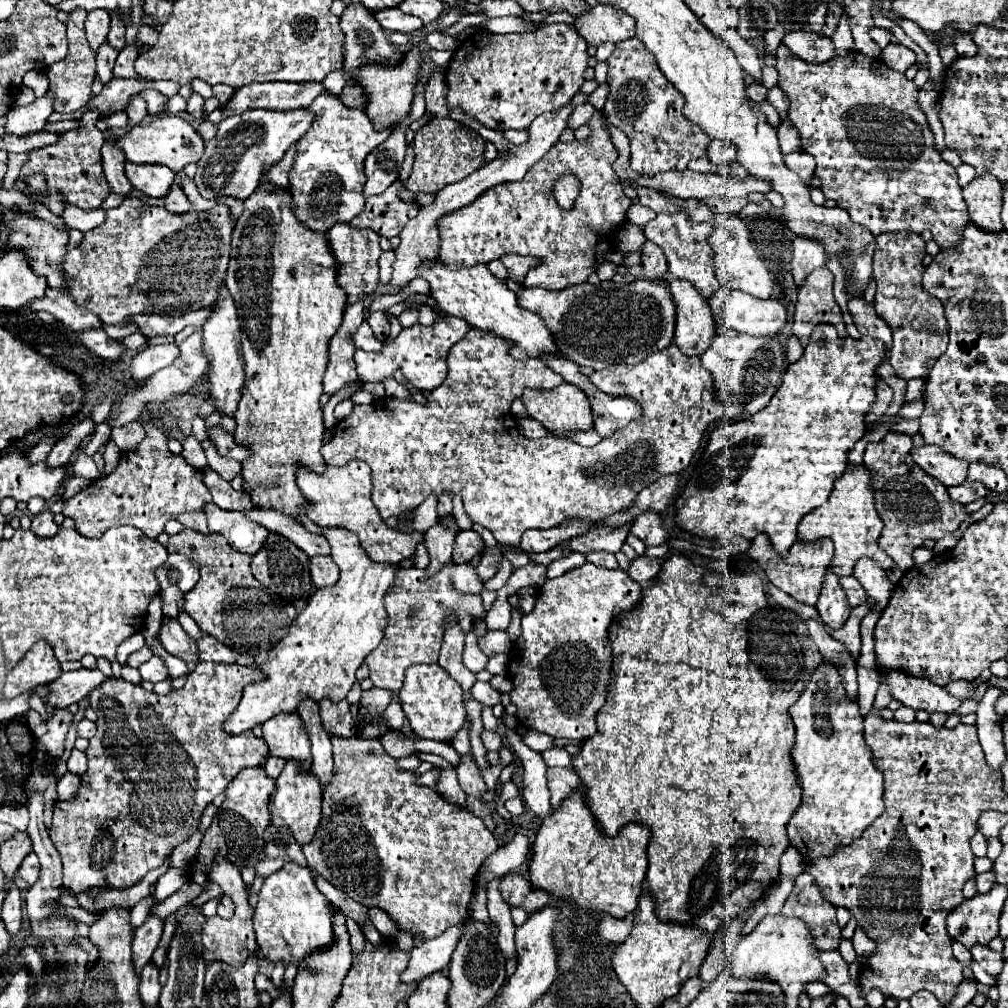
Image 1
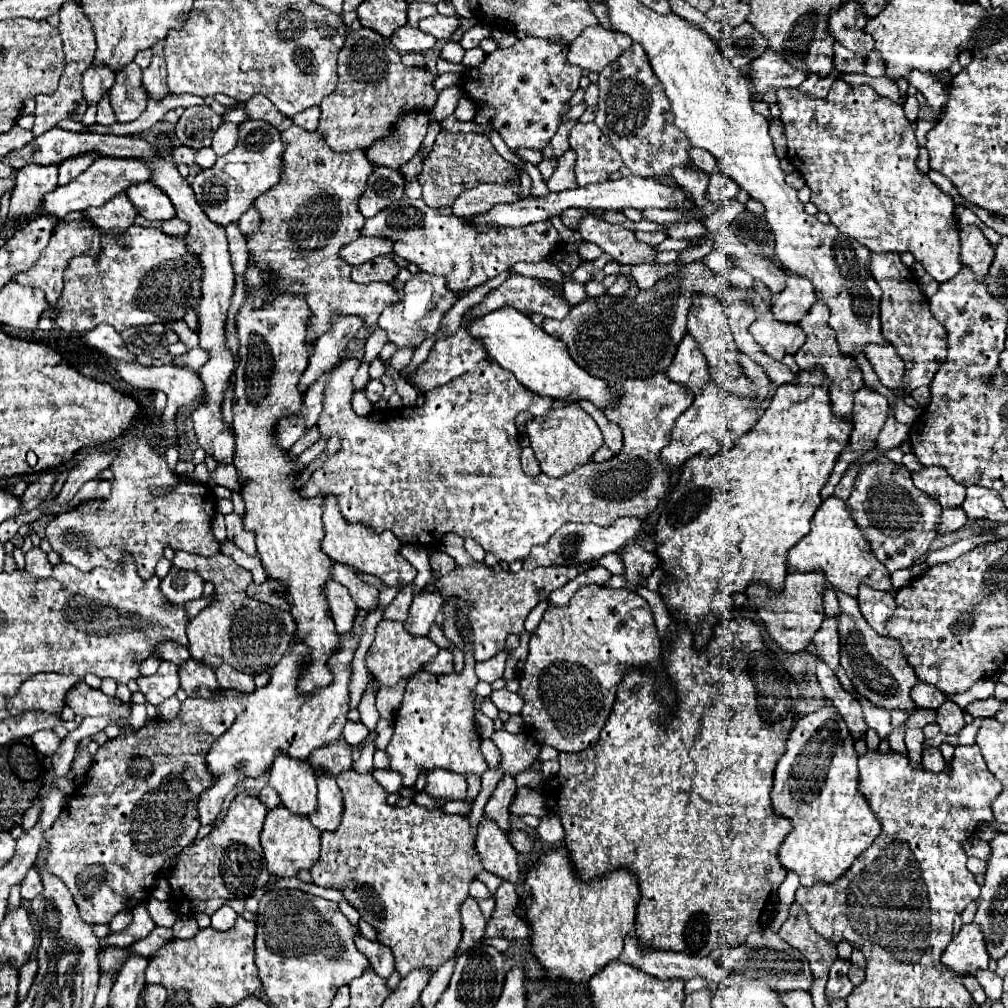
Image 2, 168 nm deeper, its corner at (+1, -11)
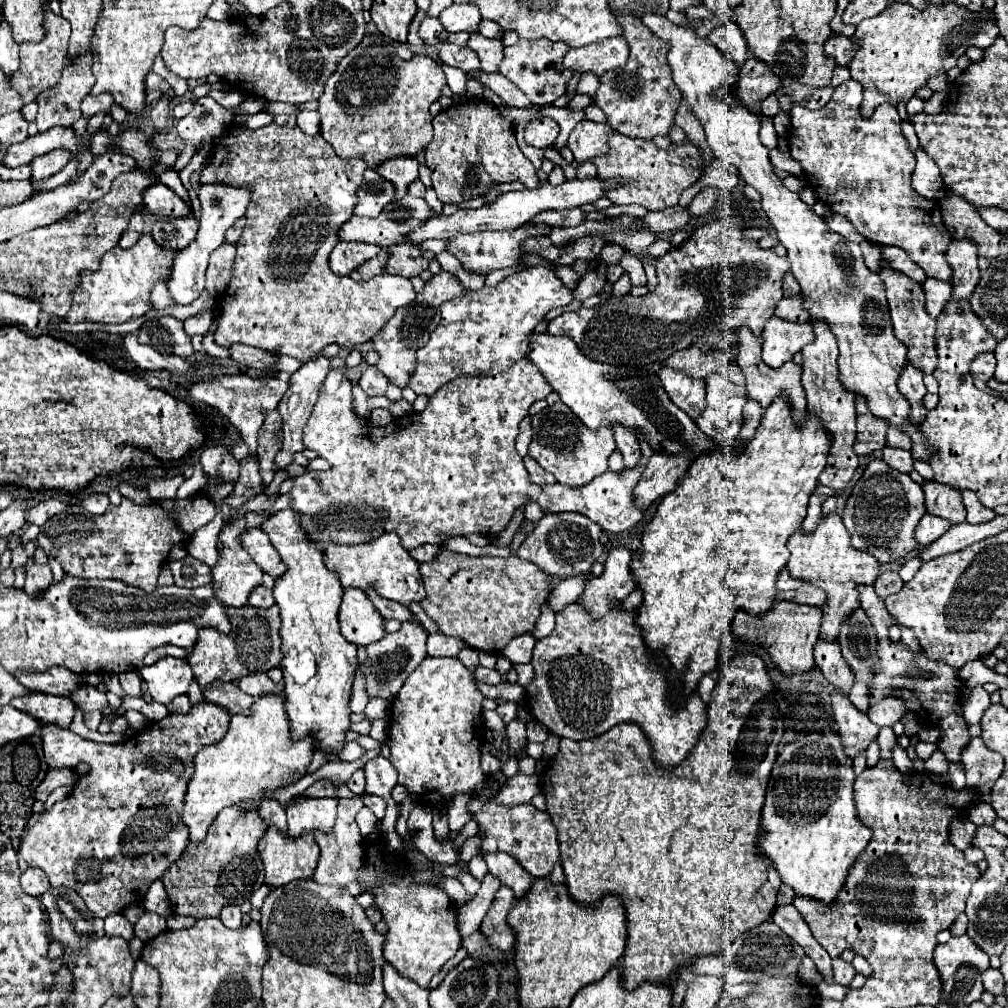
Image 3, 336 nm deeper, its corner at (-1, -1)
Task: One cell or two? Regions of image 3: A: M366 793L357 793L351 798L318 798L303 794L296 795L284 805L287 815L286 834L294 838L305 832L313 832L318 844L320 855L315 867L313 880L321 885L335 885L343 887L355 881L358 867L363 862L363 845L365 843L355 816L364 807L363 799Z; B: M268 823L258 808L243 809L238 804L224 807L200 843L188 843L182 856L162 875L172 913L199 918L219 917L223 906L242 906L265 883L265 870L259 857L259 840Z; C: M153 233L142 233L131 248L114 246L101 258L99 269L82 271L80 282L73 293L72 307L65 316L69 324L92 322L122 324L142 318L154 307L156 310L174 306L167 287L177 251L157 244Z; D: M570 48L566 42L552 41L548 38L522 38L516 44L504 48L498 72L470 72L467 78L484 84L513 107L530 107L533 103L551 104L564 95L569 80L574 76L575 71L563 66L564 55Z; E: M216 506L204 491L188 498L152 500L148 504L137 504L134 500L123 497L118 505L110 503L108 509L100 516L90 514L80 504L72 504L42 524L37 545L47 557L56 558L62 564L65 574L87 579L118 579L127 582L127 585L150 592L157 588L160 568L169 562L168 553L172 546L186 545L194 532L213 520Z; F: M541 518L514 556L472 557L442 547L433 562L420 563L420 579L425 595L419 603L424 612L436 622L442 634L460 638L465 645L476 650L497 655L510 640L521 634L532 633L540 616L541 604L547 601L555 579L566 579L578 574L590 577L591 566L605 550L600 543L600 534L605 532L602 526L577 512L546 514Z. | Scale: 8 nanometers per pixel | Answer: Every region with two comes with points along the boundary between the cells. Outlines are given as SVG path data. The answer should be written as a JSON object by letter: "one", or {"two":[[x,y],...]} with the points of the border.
{"A":{"two":[[337,799],[336,815],[330,829],[324,832],[319,829],[312,831]]},"B":"one","C":{"two":[[167,284],[159,282],[151,290],[149,301],[153,306]]},"D":{"two":[[498,71],[507,77],[532,103]]},"E":"one","F":{"two":[[514,555],[533,561],[554,579]]}}

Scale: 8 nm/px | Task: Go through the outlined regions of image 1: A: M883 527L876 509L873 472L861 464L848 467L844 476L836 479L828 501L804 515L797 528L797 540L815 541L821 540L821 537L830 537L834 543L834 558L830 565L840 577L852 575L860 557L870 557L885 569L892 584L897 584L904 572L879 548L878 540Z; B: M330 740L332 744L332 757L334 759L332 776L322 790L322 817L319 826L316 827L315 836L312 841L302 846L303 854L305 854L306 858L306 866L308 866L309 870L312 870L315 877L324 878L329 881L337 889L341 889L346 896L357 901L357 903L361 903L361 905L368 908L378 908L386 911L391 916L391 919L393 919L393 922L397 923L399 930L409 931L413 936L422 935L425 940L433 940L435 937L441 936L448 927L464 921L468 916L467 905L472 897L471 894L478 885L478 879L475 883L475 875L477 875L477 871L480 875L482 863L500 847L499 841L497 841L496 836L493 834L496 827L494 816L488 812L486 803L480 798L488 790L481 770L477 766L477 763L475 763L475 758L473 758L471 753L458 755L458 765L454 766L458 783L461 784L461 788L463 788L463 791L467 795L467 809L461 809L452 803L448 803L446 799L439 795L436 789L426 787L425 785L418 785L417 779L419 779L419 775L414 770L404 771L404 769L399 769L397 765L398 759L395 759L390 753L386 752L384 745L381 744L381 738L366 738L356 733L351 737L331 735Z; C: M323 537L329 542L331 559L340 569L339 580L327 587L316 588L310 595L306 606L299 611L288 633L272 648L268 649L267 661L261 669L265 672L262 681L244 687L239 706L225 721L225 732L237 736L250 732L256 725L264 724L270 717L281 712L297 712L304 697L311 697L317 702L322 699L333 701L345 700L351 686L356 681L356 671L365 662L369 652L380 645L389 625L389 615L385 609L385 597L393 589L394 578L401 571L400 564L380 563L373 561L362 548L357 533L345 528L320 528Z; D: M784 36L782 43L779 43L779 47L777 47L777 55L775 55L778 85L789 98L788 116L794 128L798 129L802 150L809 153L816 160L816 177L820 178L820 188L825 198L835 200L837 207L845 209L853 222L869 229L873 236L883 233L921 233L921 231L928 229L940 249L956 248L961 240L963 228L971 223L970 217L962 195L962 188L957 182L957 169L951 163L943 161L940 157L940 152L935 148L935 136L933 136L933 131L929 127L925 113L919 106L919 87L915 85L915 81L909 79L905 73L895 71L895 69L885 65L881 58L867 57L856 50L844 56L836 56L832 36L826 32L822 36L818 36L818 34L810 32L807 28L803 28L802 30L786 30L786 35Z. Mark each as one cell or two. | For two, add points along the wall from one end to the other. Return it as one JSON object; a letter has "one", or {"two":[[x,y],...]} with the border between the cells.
{"A":"one","B":{"two":[[467,809],[471,810],[492,833]]},"C":"one","D":{"two":[[781,43],[794,55],[809,63],[819,63],[836,57]]}}

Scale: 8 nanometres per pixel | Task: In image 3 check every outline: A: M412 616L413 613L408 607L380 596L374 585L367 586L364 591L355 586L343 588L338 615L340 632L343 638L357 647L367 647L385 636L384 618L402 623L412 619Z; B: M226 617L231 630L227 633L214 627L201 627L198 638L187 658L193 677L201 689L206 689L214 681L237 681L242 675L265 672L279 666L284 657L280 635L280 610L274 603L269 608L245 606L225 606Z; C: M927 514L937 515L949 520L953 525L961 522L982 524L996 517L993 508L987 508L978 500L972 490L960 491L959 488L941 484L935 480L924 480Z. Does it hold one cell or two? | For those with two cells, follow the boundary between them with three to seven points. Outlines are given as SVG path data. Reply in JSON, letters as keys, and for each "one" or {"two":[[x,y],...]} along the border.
{"A":{"two":[[364,591],[366,597],[383,618]]},"B":"one","C":{"two":[[962,491],[961,499],[966,512],[965,520]]}}

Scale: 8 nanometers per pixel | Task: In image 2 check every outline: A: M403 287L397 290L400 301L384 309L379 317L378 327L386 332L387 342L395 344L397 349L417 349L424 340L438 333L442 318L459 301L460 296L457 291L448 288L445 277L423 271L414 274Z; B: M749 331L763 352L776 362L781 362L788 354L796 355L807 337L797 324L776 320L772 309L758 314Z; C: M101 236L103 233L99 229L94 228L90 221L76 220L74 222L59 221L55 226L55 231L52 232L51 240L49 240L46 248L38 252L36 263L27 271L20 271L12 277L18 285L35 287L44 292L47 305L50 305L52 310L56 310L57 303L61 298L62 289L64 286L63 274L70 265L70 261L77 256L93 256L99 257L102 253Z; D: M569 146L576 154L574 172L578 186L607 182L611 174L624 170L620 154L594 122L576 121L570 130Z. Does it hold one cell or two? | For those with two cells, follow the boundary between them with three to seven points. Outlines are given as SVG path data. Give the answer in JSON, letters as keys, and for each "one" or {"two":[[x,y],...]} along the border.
{"A":"one","B":"one","C":"one","D":"one"}

